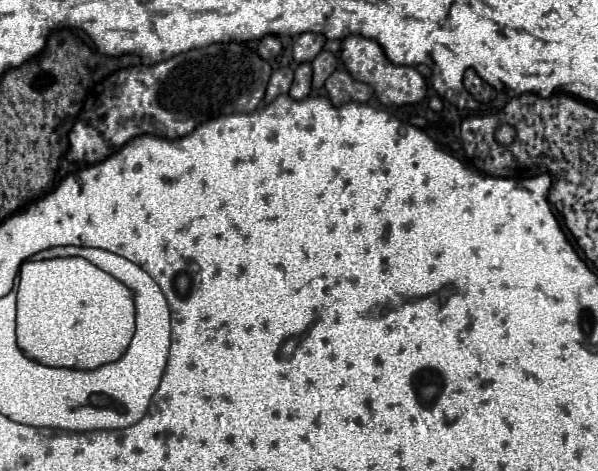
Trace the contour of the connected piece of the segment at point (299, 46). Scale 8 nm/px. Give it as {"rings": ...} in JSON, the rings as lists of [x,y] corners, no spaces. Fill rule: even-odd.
{"rings":[[[306,32],[306,34],[300,34],[292,46],[292,56],[294,60],[300,64],[300,62],[312,62],[314,56],[322,50],[322,44],[324,44],[324,36],[322,34],[312,34],[312,32]]]}

